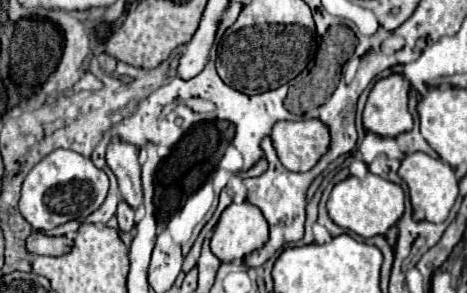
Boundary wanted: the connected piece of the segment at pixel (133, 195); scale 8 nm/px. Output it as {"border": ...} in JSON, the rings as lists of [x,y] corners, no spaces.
{"border":[[[111,141],[111,145],[107,147],[107,163],[109,163],[109,167],[113,167],[113,173],[119,181],[123,201],[131,209],[139,209],[139,205],[143,201],[139,151],[133,145],[127,145],[121,141]]]}

